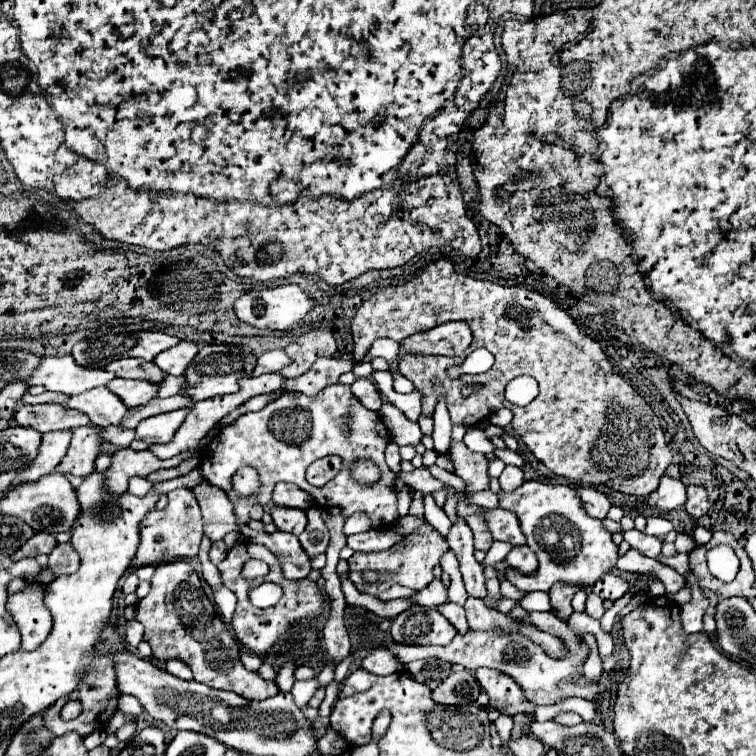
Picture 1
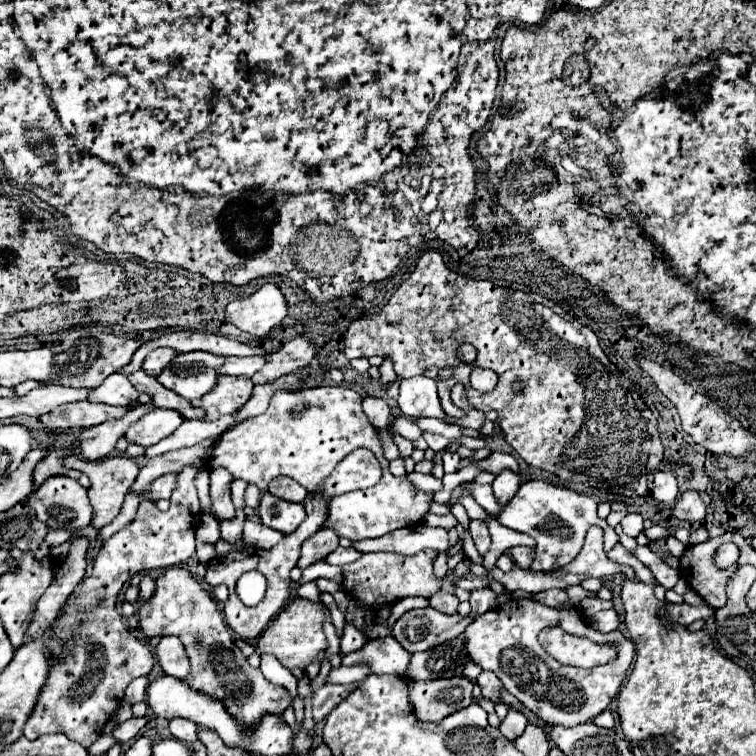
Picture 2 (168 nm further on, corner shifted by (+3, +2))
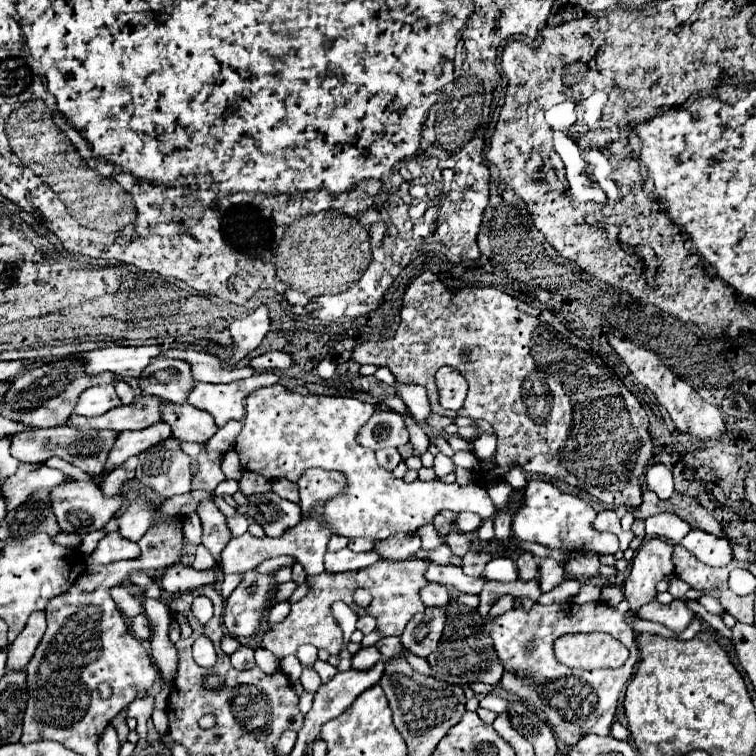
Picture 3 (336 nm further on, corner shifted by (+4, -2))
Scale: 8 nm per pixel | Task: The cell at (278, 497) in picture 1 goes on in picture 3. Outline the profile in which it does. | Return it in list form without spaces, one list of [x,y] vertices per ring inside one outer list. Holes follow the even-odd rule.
[[[275,479],[273,481],[273,493],[277,493],[279,497],[283,497],[287,501],[299,503],[299,487],[297,487],[297,483],[291,483],[287,479]]]

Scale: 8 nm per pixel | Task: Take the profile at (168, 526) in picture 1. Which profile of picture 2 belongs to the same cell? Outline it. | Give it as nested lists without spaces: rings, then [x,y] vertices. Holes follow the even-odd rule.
[[[184,467],[178,473],[168,511],[162,513],[154,503],[142,501],[134,521],[104,543],[94,561],[92,575],[74,589],[60,619],[54,623],[56,637],[64,641],[68,661],[50,671],[40,701],[24,727],[28,739],[38,739],[44,733],[64,733],[68,739],[78,741],[88,749],[100,737],[104,725],[114,719],[114,711],[118,709],[128,683],[152,671],[154,655],[146,643],[130,635],[130,629],[118,611],[118,593],[134,573],[166,569],[194,557],[194,531],[202,515],[196,487],[192,483],[196,471],[198,467]]]

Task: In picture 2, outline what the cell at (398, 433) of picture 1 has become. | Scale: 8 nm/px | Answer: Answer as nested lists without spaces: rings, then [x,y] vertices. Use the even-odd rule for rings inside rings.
[[[390,423],[386,429],[388,429],[388,433],[392,433],[392,441],[396,441],[396,445],[398,445],[398,449],[400,449],[402,457],[410,457],[412,451],[414,451],[414,443],[408,441],[408,439],[404,439],[402,435],[398,435],[398,433],[394,431],[394,427],[392,427],[392,423]]]

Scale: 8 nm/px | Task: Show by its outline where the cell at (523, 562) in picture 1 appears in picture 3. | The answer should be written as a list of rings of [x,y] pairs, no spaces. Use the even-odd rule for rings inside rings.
[[[521,553],[517,559],[517,577],[521,581],[531,581],[539,573],[539,561],[531,553]]]

